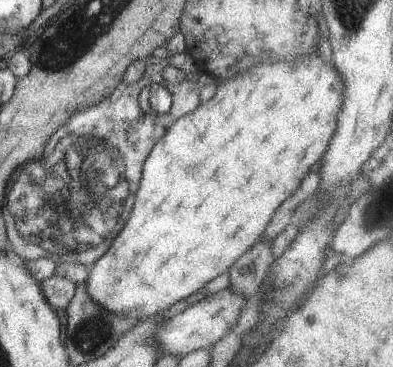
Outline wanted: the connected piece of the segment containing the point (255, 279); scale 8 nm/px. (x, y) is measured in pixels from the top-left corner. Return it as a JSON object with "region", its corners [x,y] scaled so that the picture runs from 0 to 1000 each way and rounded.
{"region":[[[654,651],[588,725],[583,736],[585,793],[636,809],[672,766],[674,741],[697,711],[690,651]]]}

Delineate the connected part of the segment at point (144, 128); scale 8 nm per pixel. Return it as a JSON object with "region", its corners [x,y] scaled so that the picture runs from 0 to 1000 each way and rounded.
{"region":[[[379,150],[366,158],[369,185],[366,204],[344,223],[318,229],[303,226],[288,251],[277,253],[277,262],[260,267],[239,286],[221,294],[191,302],[170,327],[145,346],[145,354],[135,357],[135,365],[120,379],[120,387],[109,395],[109,409],[99,425],[87,425],[79,436],[64,436],[59,447],[46,447],[31,463],[33,480],[23,477],[20,496],[13,501],[13,534],[10,553],[3,564],[5,589],[10,591],[10,613],[15,616],[15,649],[23,659],[23,678],[28,678],[53,708],[71,714],[94,706],[125,706],[148,717],[196,717],[229,728],[265,687],[277,676],[288,646],[298,643],[300,629],[316,613],[321,594],[331,586],[336,556],[346,534],[351,515],[351,490],[359,480],[359,460],[384,401],[415,371],[427,343],[435,343],[458,316],[483,308],[494,292],[506,289],[506,251],[496,251],[491,272],[481,267],[445,267],[445,256],[435,251],[440,262],[440,283],[433,283],[433,294],[425,305],[407,313],[369,311],[351,286],[349,264],[364,237],[382,232],[384,226],[405,229],[405,234],[420,237],[425,226],[415,218],[412,191],[427,177],[427,153],[412,161],[402,161]]]}

